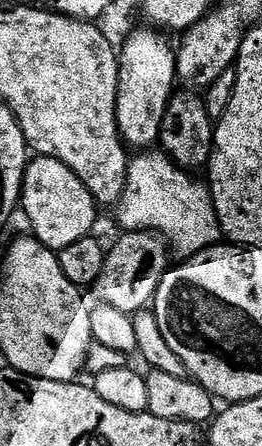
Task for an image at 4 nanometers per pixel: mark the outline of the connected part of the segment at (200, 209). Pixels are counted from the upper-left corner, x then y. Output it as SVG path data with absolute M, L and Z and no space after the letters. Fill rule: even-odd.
M142 151L138 157L126 166L124 184L120 189L118 201L118 221L126 231L153 231L171 250L179 249L185 255L193 255L209 249L223 240L224 234L218 226L218 217L214 214L214 203L205 188L202 189L196 182L192 181L188 174L173 161L154 151Z

